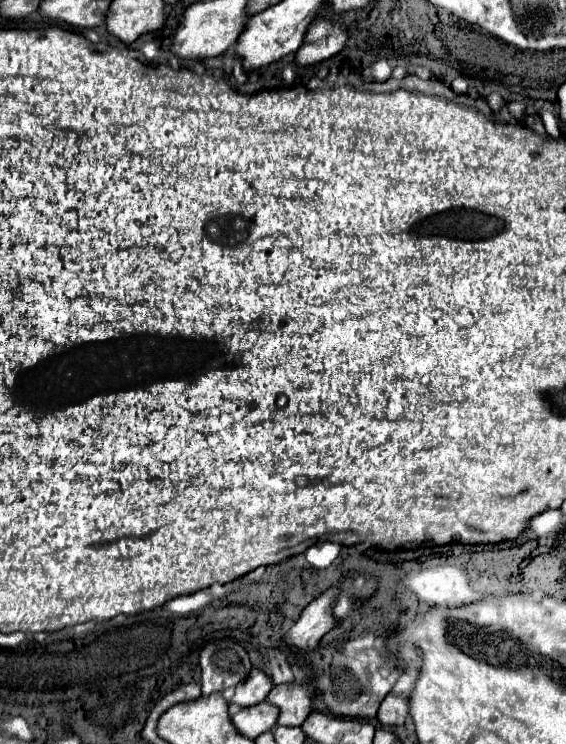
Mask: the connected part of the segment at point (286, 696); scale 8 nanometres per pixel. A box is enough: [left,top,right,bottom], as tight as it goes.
[266,682,312,726]

